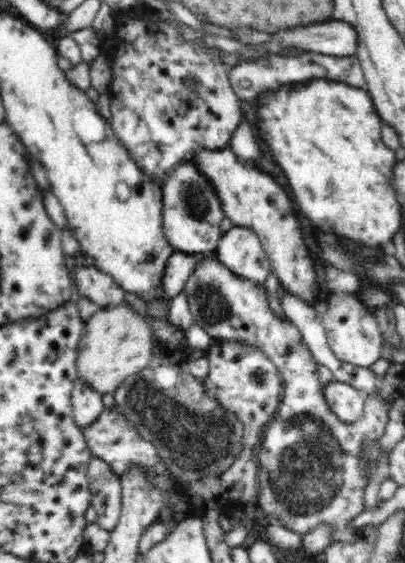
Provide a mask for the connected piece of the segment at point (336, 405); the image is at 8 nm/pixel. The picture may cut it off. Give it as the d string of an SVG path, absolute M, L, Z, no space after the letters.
M335 380L333 383L325 384L324 394L330 410L340 422L353 424L364 416L366 396L349 383Z

